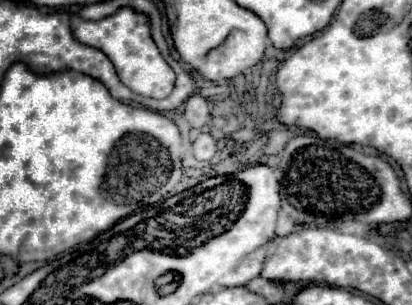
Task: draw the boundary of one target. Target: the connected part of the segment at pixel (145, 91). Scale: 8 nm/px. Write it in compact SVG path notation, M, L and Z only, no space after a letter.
M120 9L102 21L74 19L72 21L72 35L80 43L102 51L112 61L112 65L116 67L120 81L126 87L130 87L134 93L140 93L144 97L154 97L154 99L164 99L172 93L174 71L164 61L156 43L152 41L150 29L148 29L148 17L144 17L142 13L136 13L134 9L130 9L130 11Z

